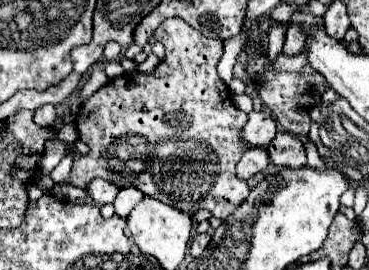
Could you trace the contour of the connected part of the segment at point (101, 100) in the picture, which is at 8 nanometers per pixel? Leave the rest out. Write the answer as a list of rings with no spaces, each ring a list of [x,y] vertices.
[[[181,18],[165,20],[153,36],[163,42],[165,58],[151,74],[135,70],[113,78],[79,108],[77,134],[79,140],[91,150],[89,154],[75,158],[65,184],[85,188],[93,178],[105,178],[119,188],[135,186],[145,196],[153,196],[155,200],[179,208],[189,216],[205,208],[213,216],[225,220],[235,212],[237,204],[249,196],[249,184],[235,174],[235,166],[249,146],[241,136],[243,126],[247,124],[247,114],[231,102],[227,86],[217,74],[217,62],[223,54],[223,40],[201,36],[201,32],[191,28]]]

